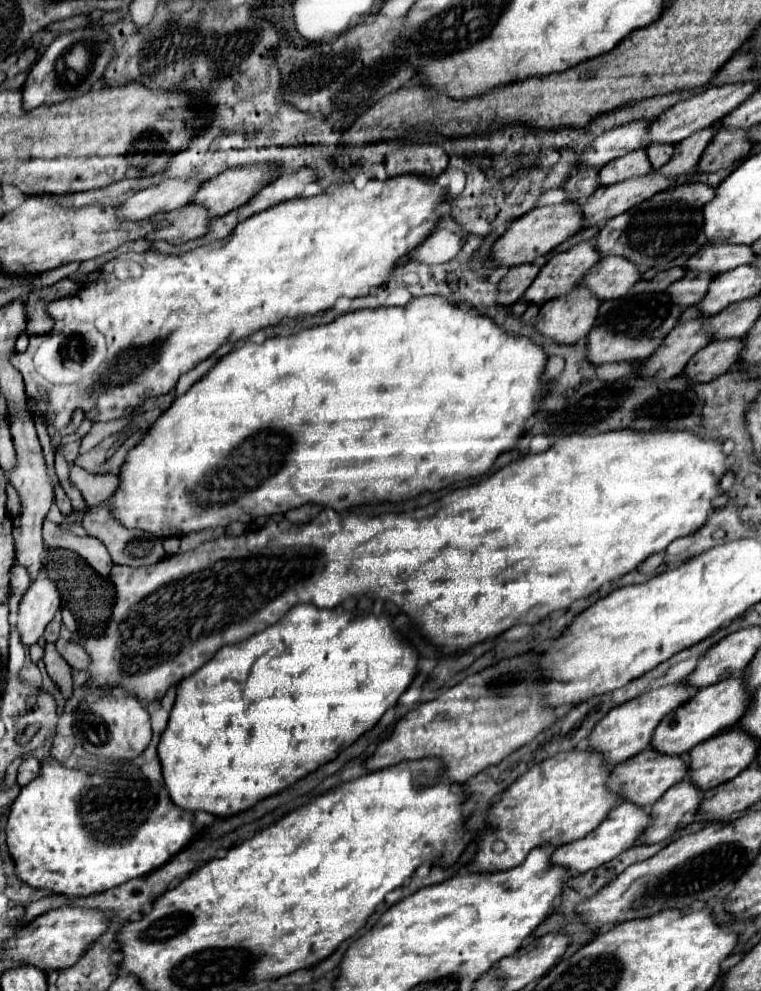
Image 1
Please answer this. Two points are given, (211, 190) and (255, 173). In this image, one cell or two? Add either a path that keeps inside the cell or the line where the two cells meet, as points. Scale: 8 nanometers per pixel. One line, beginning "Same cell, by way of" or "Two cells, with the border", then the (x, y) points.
Same cell, by way of (233, 185)

